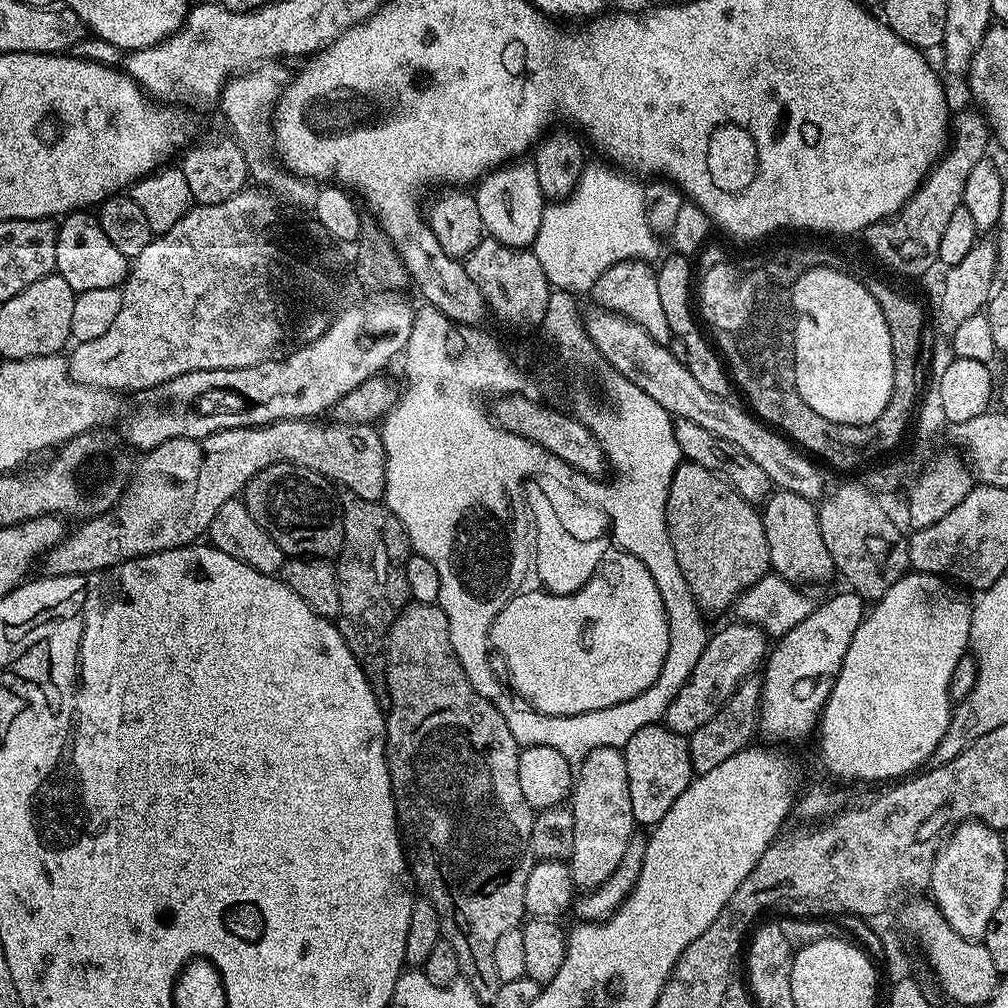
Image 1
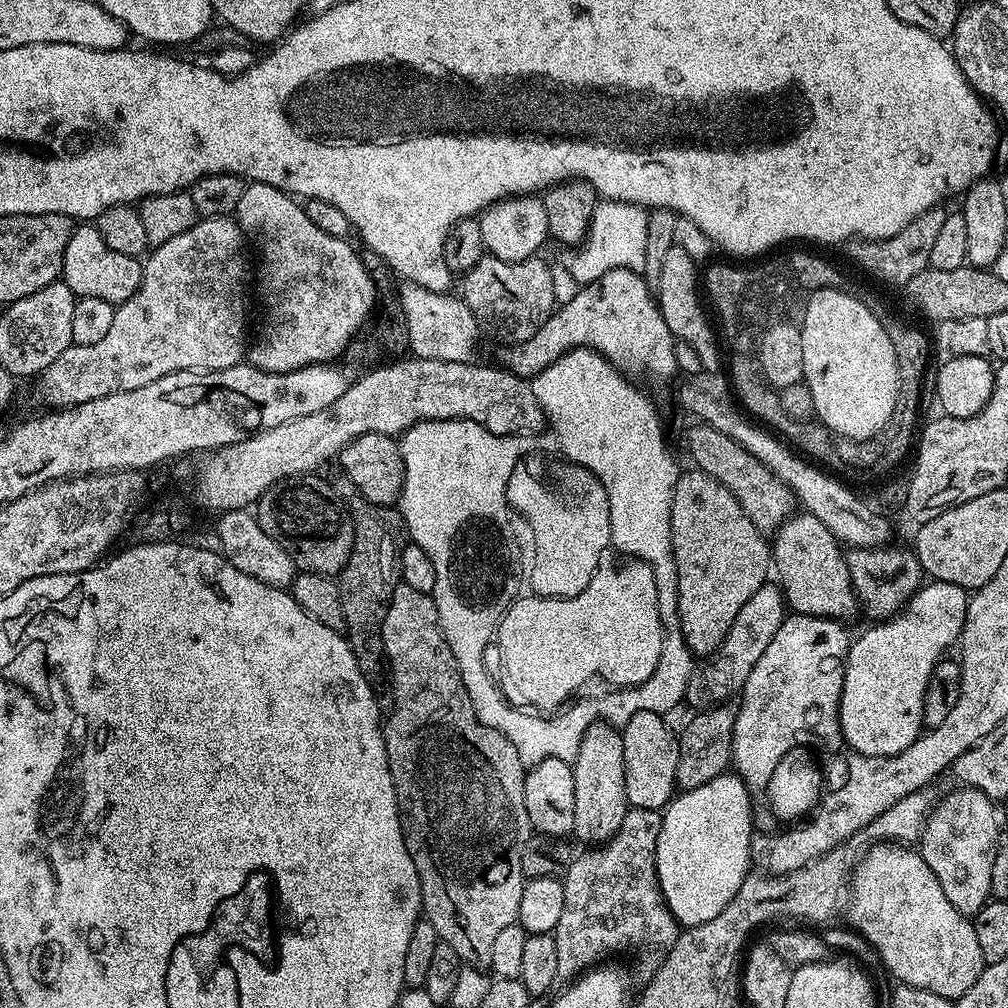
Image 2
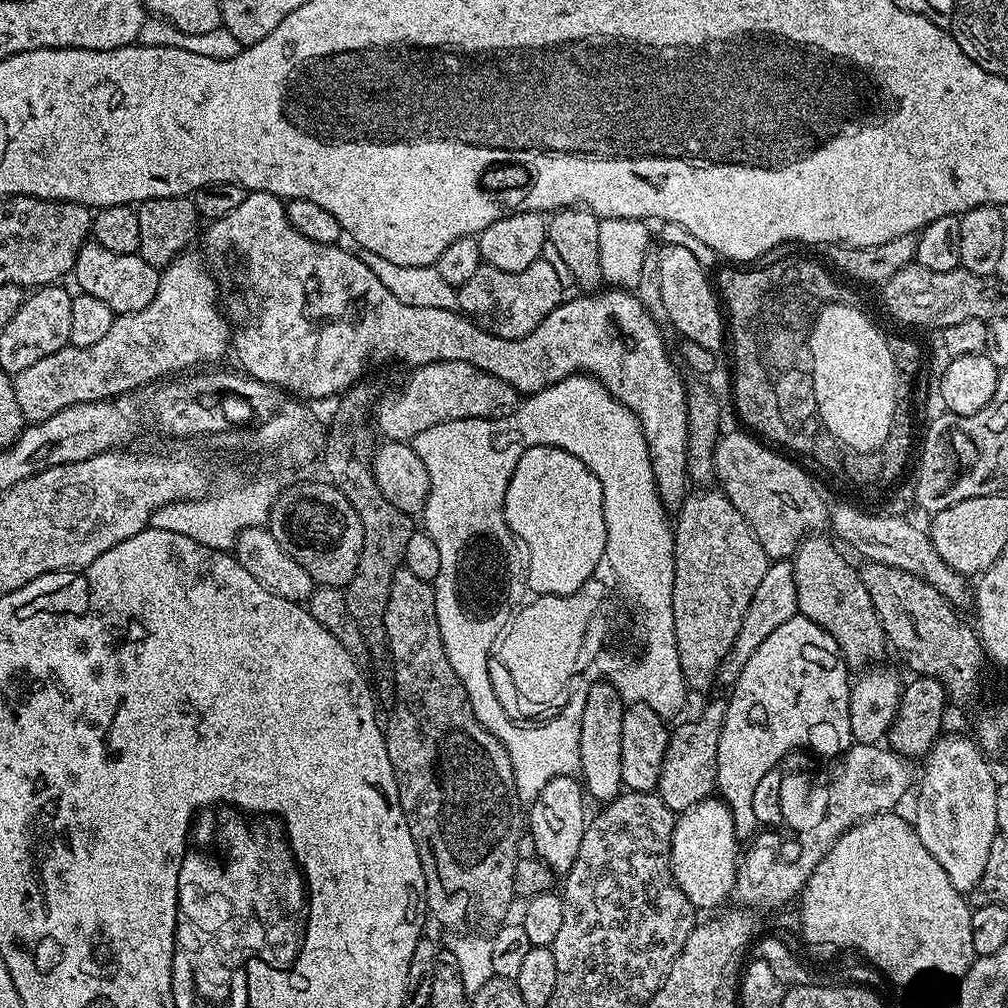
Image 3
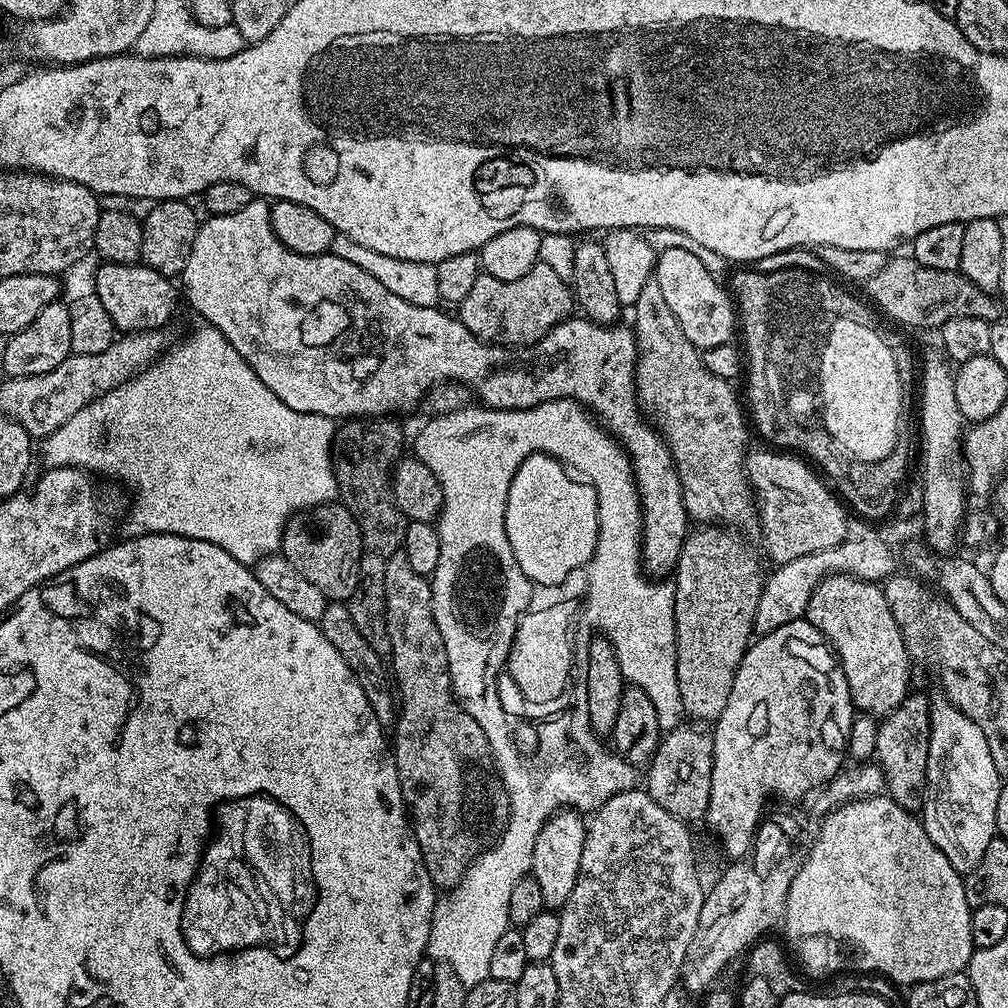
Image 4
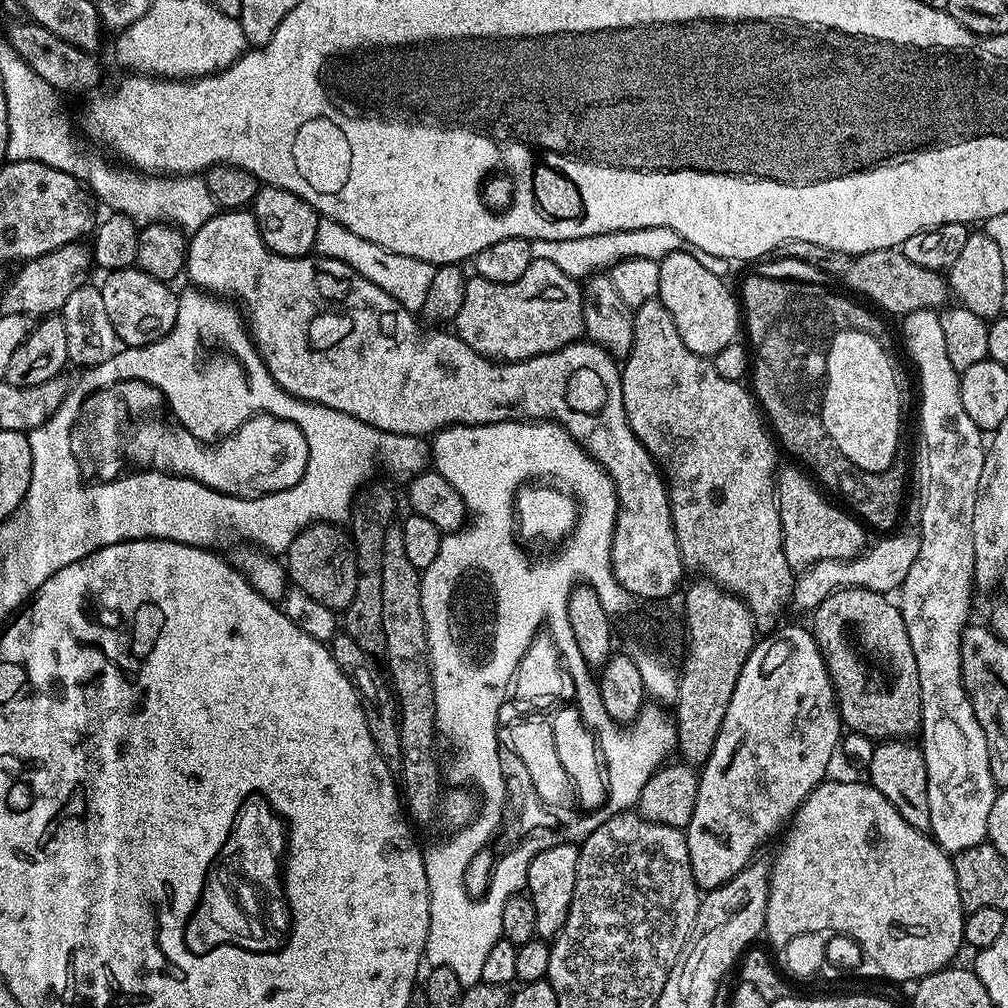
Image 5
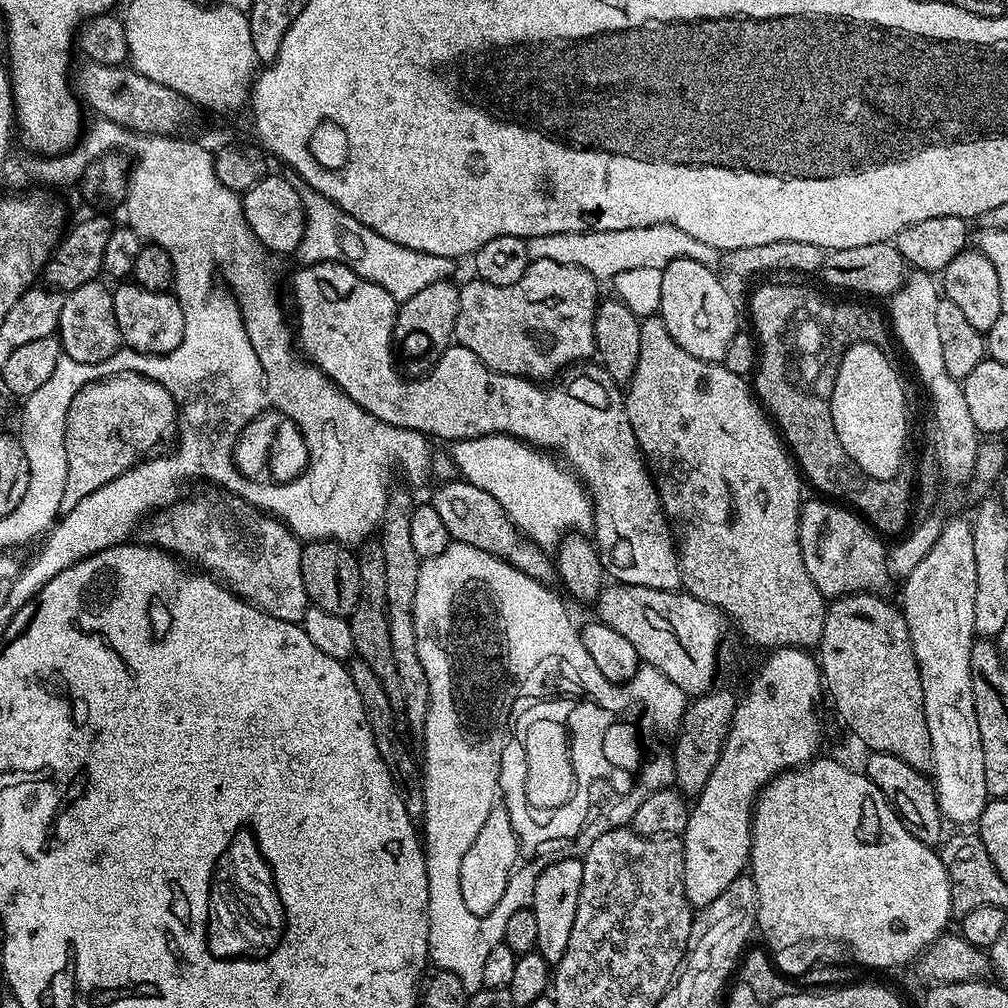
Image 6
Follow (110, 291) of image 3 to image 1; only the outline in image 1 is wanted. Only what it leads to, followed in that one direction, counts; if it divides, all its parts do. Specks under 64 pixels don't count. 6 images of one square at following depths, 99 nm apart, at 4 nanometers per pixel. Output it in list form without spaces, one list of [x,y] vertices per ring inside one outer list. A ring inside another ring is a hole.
[[[77,210],[68,213],[59,221],[56,233],[58,234],[56,272],[62,278],[66,278],[66,282],[70,282],[70,286],[77,294],[86,290],[120,288],[127,281],[129,257],[114,247],[114,242],[110,242],[110,238],[106,238],[99,219],[91,211]]]

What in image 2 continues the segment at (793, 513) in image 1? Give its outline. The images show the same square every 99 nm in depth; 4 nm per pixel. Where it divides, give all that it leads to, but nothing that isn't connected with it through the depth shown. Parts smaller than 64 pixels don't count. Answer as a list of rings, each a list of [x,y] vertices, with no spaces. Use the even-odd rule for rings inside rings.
[[[806,511],[793,514],[776,529],[774,539],[770,544],[774,576],[787,607],[793,613],[845,618],[851,614],[852,608],[854,612],[857,607],[856,595],[852,593],[850,570],[844,561],[845,551],[836,536],[830,534],[830,530],[826,530],[818,518]]]

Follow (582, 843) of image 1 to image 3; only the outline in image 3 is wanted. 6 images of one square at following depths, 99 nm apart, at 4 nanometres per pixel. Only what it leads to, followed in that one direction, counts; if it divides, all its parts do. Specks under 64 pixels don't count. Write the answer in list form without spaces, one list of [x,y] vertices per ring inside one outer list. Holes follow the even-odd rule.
[[[604,685],[594,688],[589,697],[587,711],[582,713],[584,730],[580,741],[579,779],[589,797],[599,802],[607,802],[620,795],[622,782],[622,718],[626,707],[625,700],[615,688]]]

